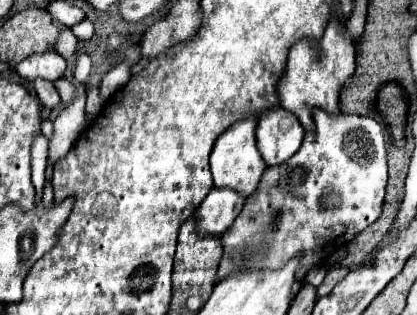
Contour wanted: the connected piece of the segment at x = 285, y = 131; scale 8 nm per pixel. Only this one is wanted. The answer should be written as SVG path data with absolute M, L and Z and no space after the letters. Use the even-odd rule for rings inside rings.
M282 107L266 111L258 117L256 145L268 165L280 165L292 157L300 149L302 137L304 129L298 119Z

